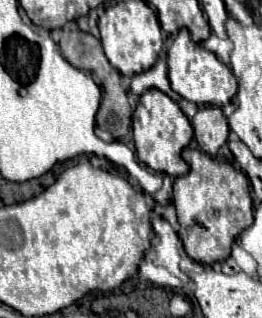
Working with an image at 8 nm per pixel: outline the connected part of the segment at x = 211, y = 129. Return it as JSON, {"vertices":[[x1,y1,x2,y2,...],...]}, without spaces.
{"vertices":[[217,106,199,108,197,114,193,116,193,130,199,148,207,154,217,154,217,150,227,142,229,136,227,118]]}

